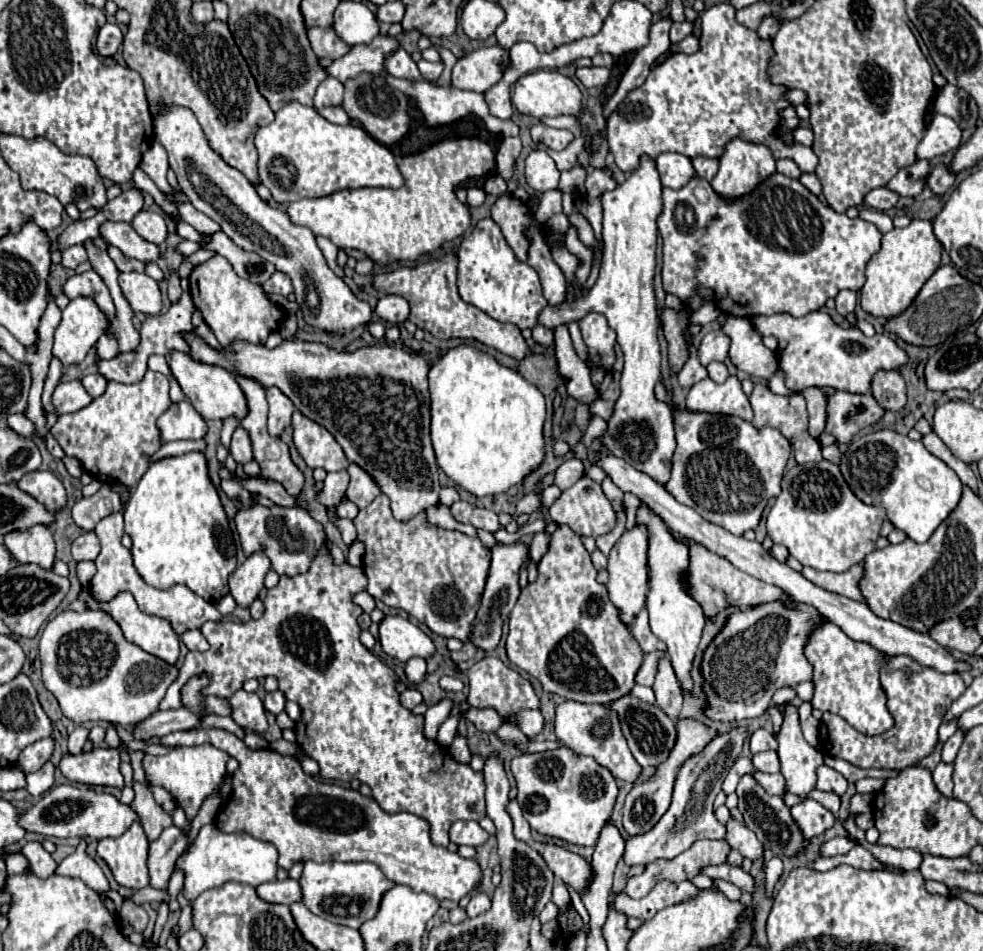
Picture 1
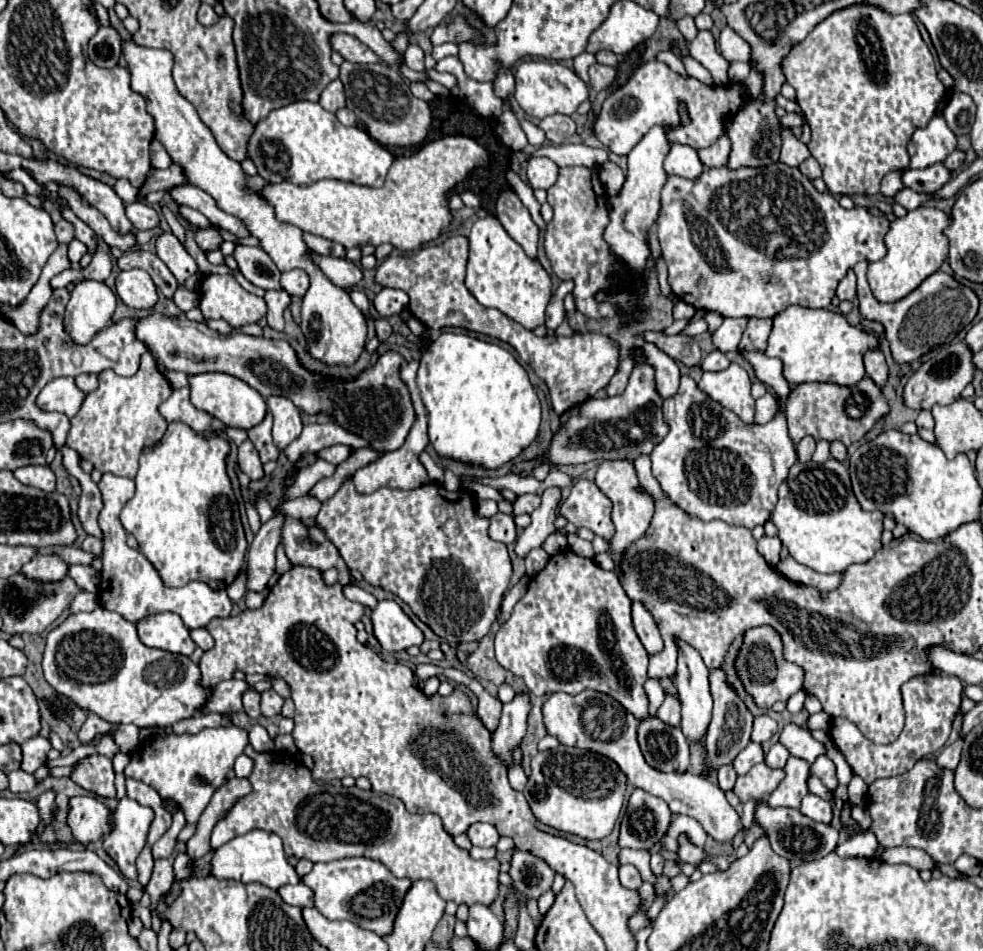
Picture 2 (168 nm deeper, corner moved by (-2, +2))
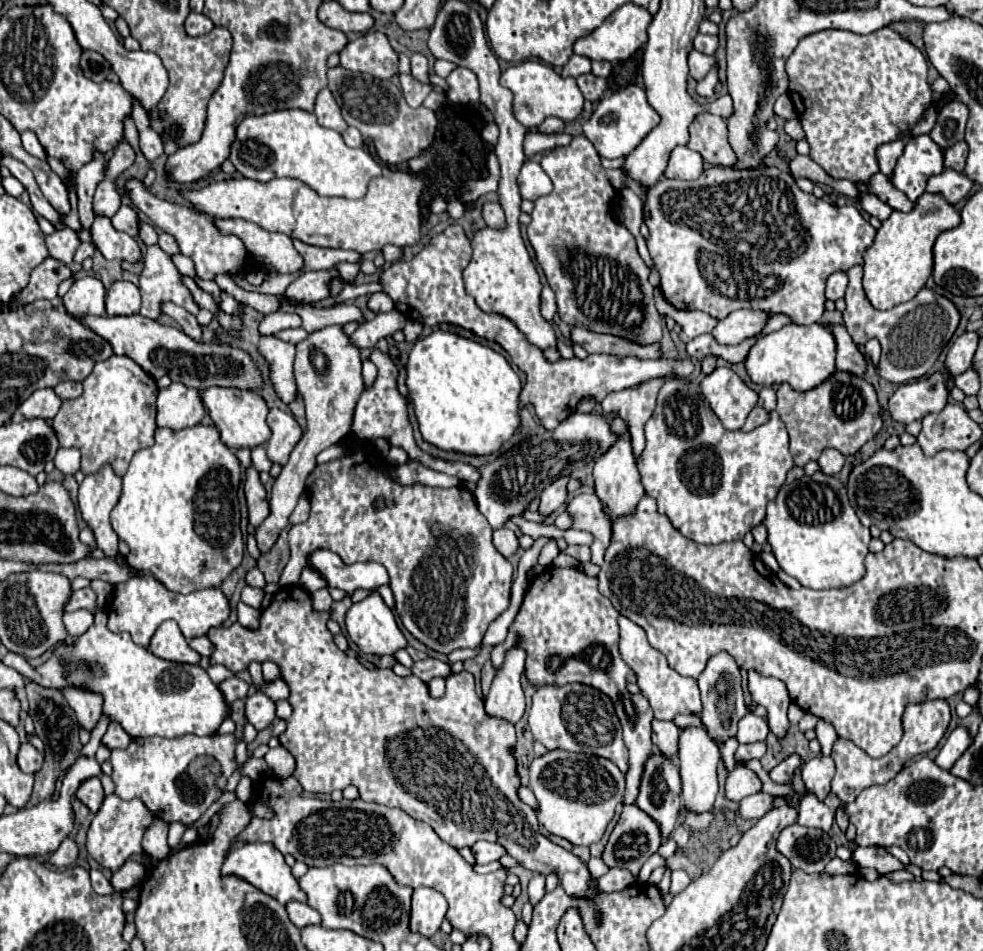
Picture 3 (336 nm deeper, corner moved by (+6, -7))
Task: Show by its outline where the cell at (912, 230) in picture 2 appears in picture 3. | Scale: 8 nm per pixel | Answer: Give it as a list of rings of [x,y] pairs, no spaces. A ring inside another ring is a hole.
[[[924,193],[910,213],[892,211],[892,215],[882,221],[876,233],[874,245],[864,255],[864,293],[876,309],[890,309],[898,303],[912,299],[928,281],[934,269],[934,241],[942,231],[956,227],[960,215],[956,209],[938,199],[938,195]]]

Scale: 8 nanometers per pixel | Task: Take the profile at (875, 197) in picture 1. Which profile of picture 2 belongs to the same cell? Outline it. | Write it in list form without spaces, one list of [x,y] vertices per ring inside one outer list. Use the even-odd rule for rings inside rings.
[[[892,170],[890,174],[886,174],[886,178],[882,180],[880,192],[884,196],[894,196],[898,190],[902,190],[902,170]]]

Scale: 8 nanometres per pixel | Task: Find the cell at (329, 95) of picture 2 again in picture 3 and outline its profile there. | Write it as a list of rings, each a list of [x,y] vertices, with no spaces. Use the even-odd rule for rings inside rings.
[[[322,89],[316,97],[316,109],[314,109],[314,115],[318,117],[318,123],[324,125],[324,127],[330,127],[330,129],[336,129],[338,133],[342,133],[348,125],[346,121],[342,119],[342,113],[340,113],[340,107],[338,103],[334,101],[332,93],[328,89]]]

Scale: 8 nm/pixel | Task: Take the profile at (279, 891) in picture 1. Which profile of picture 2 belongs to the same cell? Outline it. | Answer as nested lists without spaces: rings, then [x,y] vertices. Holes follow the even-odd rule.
[[[296,884],[296,886],[282,886],[278,890],[278,894],[282,896],[284,902],[298,906],[298,908],[306,908],[306,906],[314,906],[314,892],[306,886],[306,884]]]

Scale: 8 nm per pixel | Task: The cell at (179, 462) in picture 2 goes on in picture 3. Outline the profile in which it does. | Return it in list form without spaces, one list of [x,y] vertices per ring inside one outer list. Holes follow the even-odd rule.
[[[198,425],[180,431],[156,429],[156,443],[134,453],[122,483],[120,501],[112,509],[112,527],[130,547],[130,555],[126,557],[128,565],[152,573],[166,589],[186,595],[198,589],[220,587],[222,581],[242,563],[244,541],[236,497],[240,463],[220,441],[216,427]]]

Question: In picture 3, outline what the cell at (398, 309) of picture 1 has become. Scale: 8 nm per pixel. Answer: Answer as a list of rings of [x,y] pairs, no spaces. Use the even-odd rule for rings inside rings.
[[[374,293],[370,295],[370,301],[368,301],[368,309],[374,311],[374,313],[386,313],[386,311],[392,311],[394,309],[394,301],[386,295],[386,293]]]

